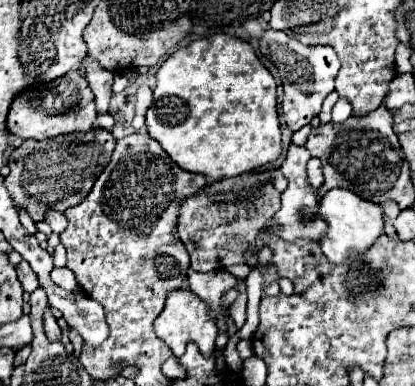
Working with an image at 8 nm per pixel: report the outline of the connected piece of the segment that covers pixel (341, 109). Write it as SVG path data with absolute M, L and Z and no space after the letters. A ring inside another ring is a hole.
M339 99L337 103L335 103L335 107L333 107L333 121L335 123L341 123L341 121L345 121L349 115L351 115L351 103L347 103L349 99Z

